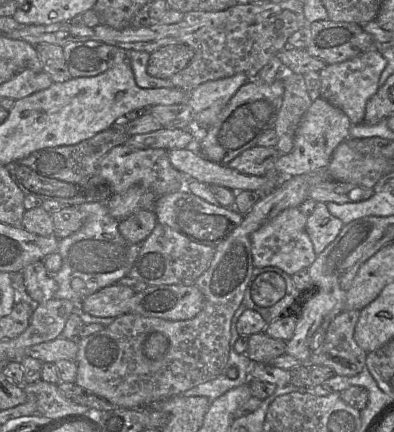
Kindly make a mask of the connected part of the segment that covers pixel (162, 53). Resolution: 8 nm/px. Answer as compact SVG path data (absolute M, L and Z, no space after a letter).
M170 44L150 53L147 73L153 77L169 79L184 69L192 60L194 50L187 44Z

